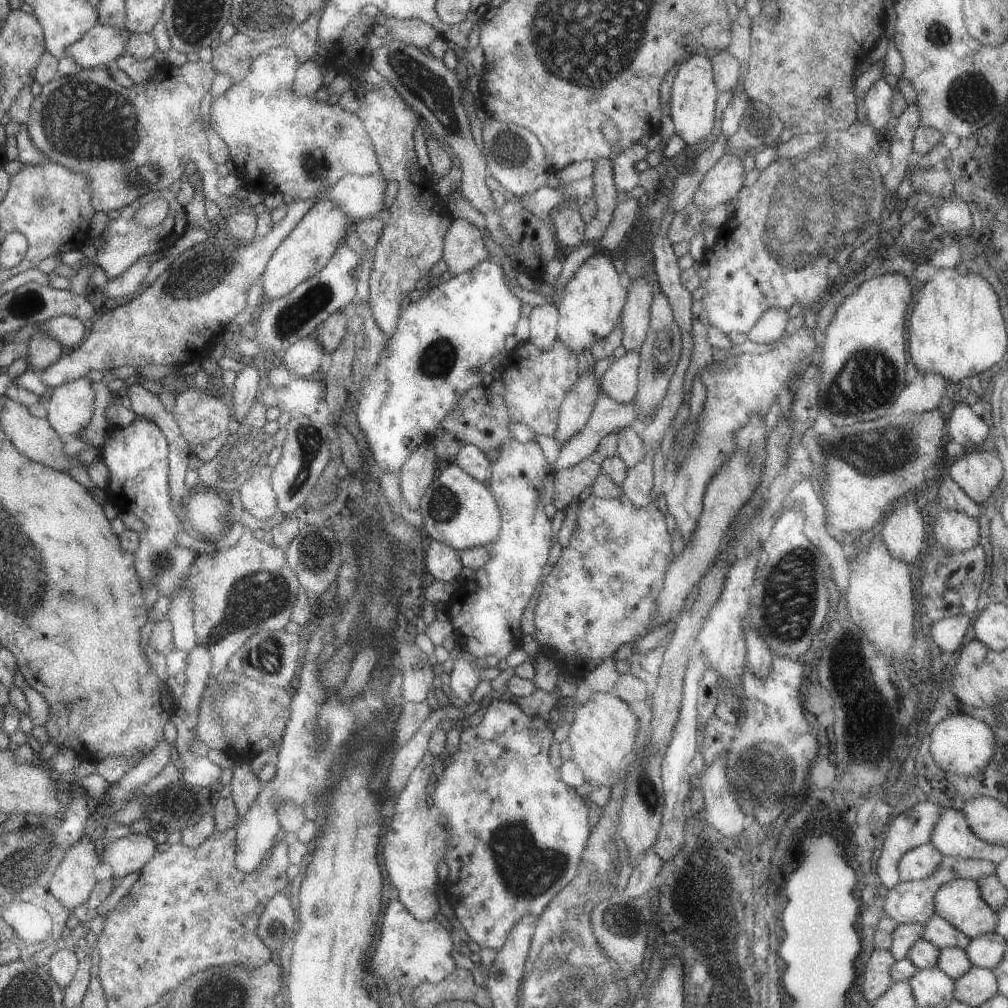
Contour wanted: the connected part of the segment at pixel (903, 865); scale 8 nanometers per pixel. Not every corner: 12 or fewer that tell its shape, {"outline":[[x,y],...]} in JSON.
{"outline":[[931,842],[899,860],[901,882],[929,878],[943,854]]}

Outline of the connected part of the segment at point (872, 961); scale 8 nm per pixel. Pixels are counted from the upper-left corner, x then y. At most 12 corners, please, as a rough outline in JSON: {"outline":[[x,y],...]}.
{"outline":[[873,950],[855,978],[867,1002],[893,984],[889,970],[897,960],[889,950]]}

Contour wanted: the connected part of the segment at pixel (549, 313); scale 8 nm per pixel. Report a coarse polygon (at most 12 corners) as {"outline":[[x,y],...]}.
{"outline":[[531,306],[529,344],[549,350],[557,340],[557,306]]}

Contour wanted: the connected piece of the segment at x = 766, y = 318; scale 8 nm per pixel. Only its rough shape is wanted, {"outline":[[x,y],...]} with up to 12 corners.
{"outline":[[767,310],[747,332],[755,344],[773,344],[791,322],[783,310]]}

